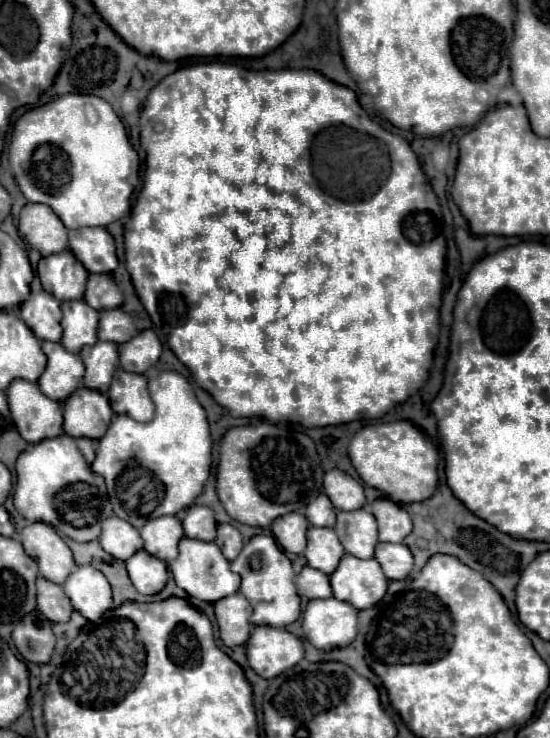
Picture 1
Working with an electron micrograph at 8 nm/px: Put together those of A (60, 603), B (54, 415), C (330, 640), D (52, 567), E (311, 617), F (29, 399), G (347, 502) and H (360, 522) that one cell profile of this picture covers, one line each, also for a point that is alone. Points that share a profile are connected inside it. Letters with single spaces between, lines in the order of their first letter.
A
B F
C E
D
G
H

